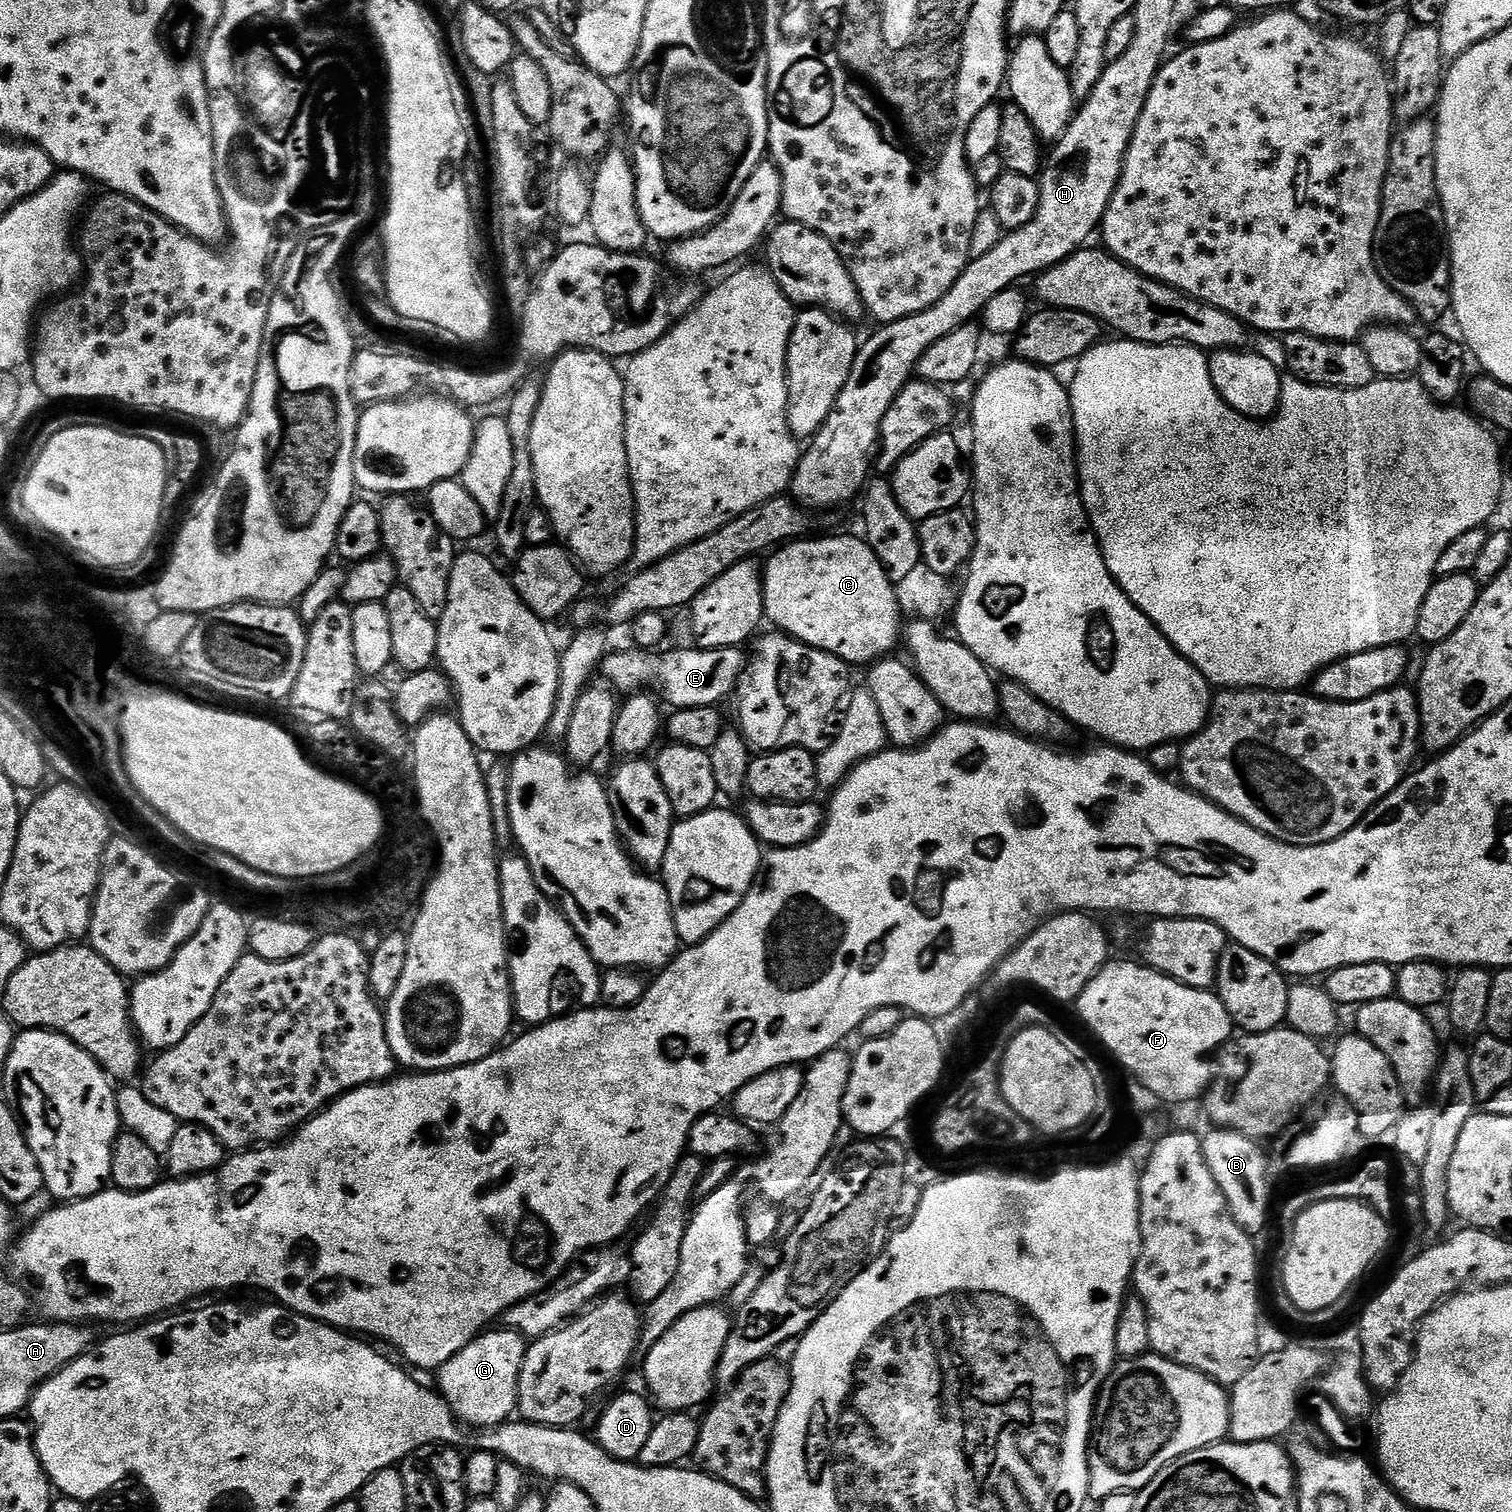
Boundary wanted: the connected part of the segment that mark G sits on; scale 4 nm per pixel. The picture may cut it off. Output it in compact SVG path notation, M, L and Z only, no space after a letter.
M496 1327L481 1332L438 1370L438 1391L448 1408L461 1424L473 1424L473 1429L476 1430L503 1424L517 1411L518 1378L520 1367L528 1353L529 1341L513 1328Z

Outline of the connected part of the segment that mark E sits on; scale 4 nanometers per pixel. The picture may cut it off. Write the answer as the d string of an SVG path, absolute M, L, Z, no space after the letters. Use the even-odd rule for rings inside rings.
M691 646L692 648L680 648L677 652L668 652L665 656L656 656L655 651L652 650L631 650L632 652L616 652L616 650L609 651L608 655L604 657L604 661L602 663L602 672L604 670L604 676L609 685L617 693L620 694L636 694L641 690L651 690L665 705L669 704L669 709L675 710L678 708L693 708L694 706L710 706L711 708L723 705L723 700L727 698L727 696L731 697L733 693L735 693L736 686L740 682L740 675L744 673L744 666L746 663L746 652L744 656L745 649L743 647L737 646L735 648L699 648L696 646Z

